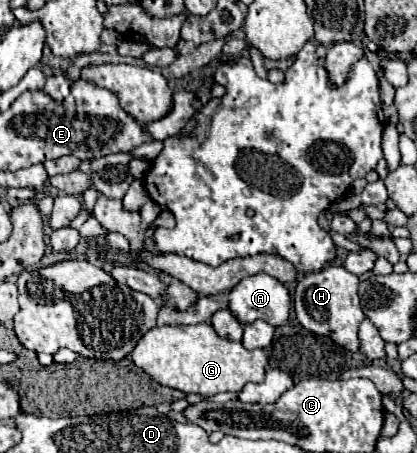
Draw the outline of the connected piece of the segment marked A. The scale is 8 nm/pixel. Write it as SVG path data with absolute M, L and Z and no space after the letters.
M252 275L250 279L242 279L242 283L238 283L228 293L228 309L240 323L252 323L256 319L262 319L272 327L278 327L288 321L290 295L288 295L288 289L278 279L270 275Z

